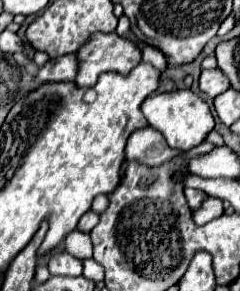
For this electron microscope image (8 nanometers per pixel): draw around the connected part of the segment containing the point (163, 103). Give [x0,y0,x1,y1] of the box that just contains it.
[141,89,215,151]

